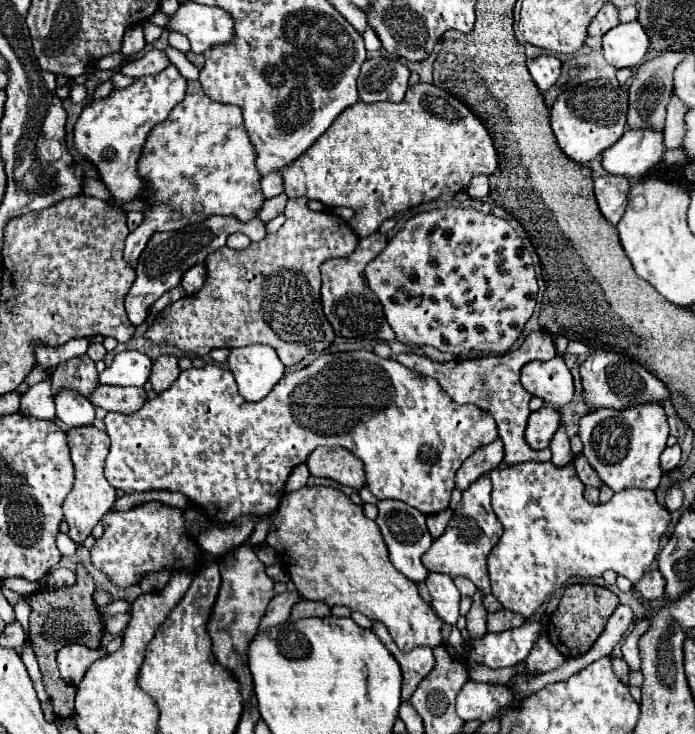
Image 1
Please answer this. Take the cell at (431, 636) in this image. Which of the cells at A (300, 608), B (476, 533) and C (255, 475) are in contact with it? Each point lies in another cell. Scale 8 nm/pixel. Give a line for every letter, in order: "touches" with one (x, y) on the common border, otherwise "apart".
A: touches (317, 600)
B: apart
C: touches (277, 506)

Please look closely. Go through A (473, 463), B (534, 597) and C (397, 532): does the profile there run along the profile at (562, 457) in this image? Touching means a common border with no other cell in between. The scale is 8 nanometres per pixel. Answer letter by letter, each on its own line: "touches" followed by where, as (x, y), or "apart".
A: apart
B: touches (560, 466)
C: apart

